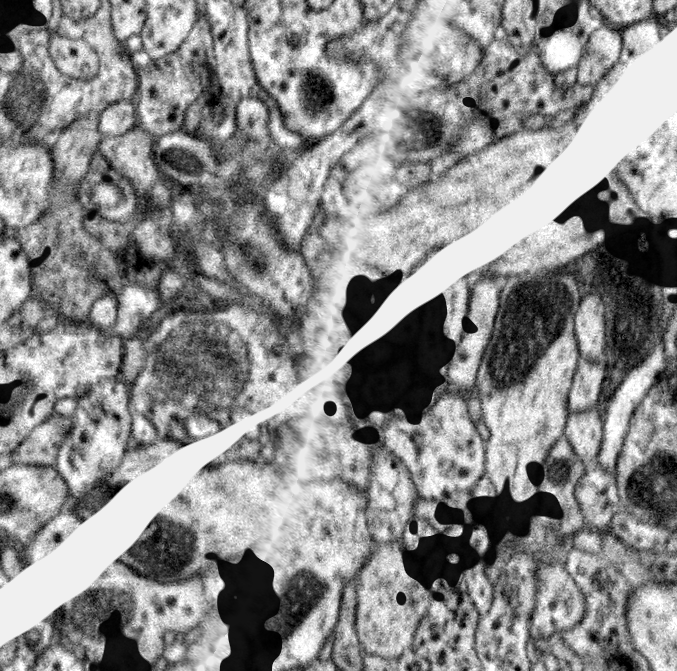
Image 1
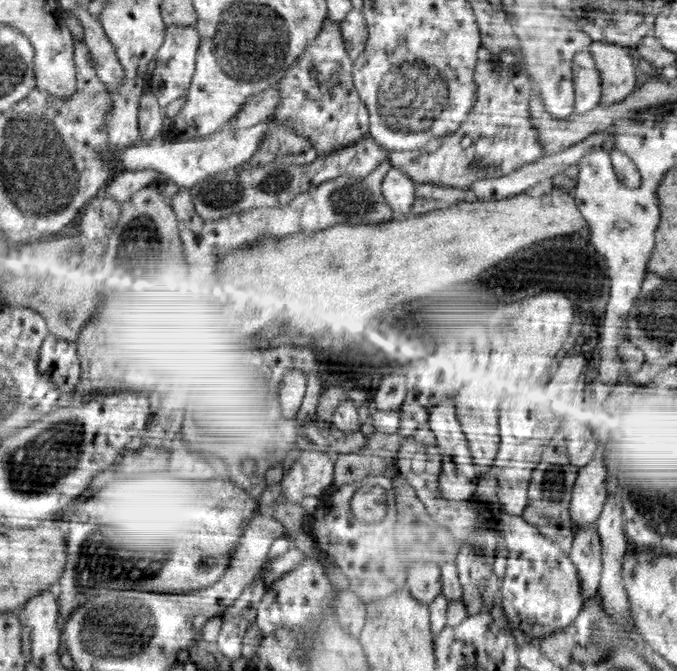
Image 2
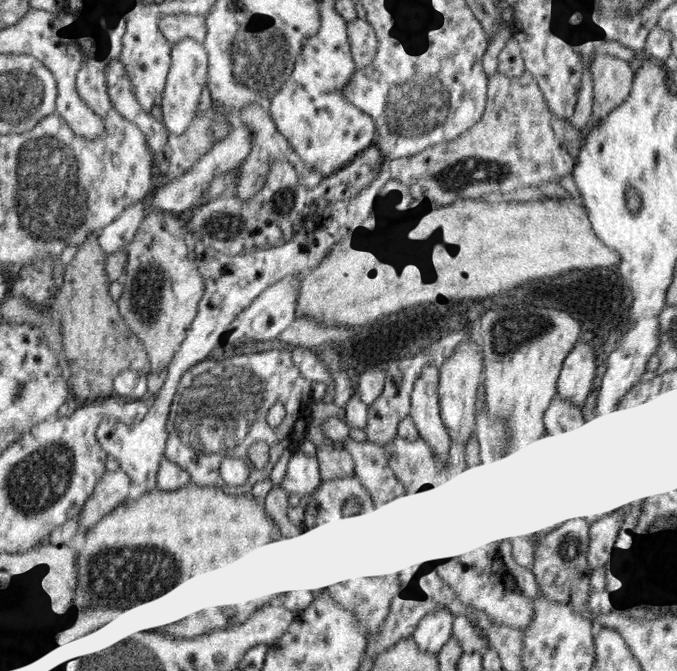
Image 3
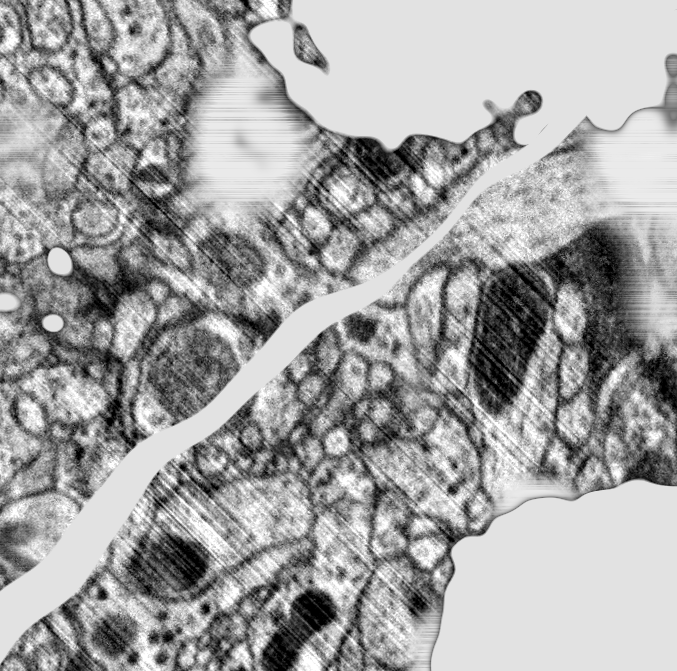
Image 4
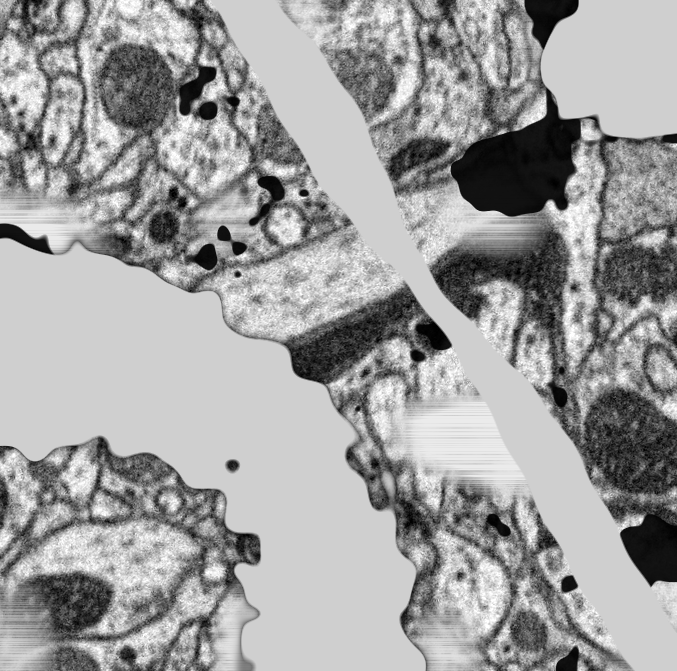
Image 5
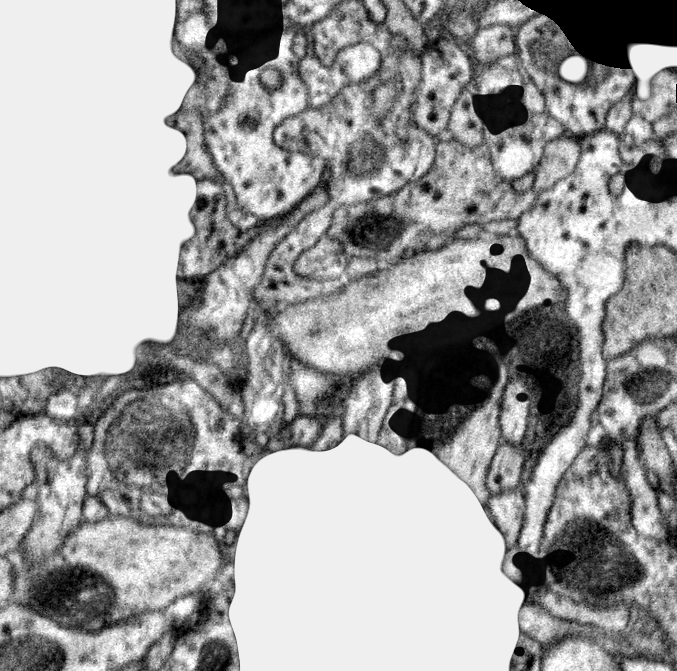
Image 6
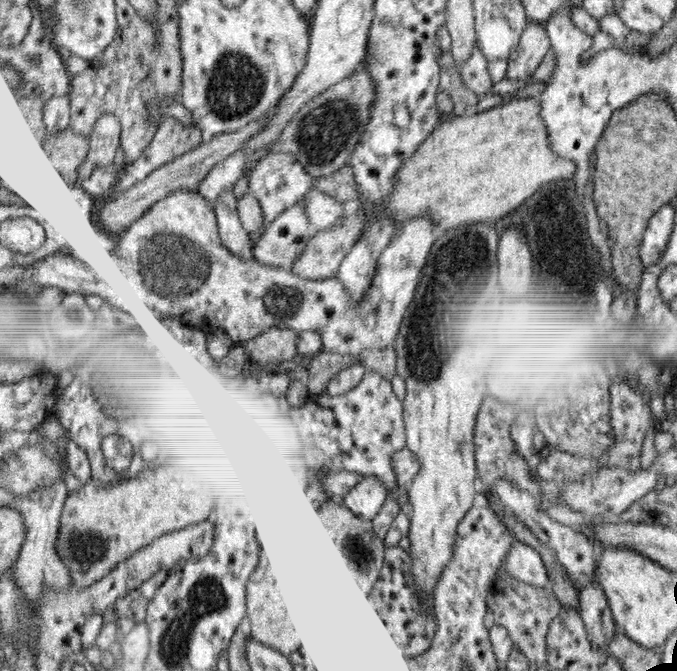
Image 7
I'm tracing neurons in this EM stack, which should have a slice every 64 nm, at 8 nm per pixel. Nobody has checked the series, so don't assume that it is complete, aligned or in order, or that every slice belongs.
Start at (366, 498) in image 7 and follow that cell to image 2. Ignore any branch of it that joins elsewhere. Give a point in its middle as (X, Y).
(424, 578)

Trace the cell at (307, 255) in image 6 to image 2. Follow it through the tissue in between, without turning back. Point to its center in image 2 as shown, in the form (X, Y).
(398, 189)

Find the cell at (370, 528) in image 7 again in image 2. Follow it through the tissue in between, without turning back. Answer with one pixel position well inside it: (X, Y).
(398, 635)

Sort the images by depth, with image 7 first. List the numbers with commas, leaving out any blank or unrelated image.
7, 4, 1, 6, 3, 5, 2

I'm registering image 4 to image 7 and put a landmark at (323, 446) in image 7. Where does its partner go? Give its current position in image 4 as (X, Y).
(393, 490)

